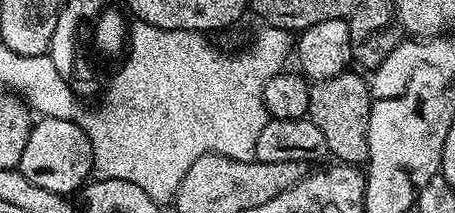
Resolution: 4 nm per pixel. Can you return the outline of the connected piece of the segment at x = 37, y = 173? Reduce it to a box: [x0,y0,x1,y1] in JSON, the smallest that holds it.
[17,118,93,196]

